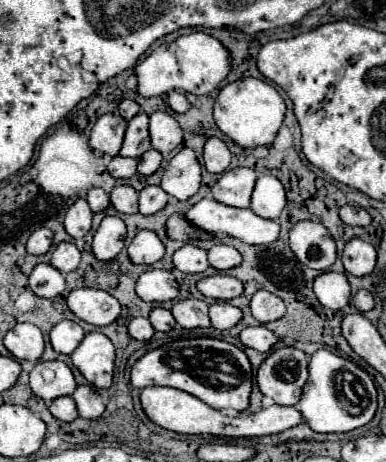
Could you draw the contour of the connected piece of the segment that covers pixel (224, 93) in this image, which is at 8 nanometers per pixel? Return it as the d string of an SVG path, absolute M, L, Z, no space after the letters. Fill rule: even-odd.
M240 78L232 84L226 84L218 92L214 104L214 120L218 128L244 148L270 146L280 130L284 112L286 104L284 98L278 94L278 90L272 84L258 78Z

